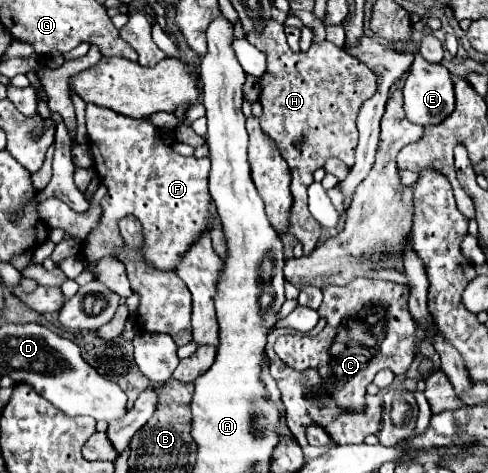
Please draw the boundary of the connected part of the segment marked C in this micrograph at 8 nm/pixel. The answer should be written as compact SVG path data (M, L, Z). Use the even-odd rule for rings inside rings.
M354 279L344 287L326 285L322 293L324 301L318 313L328 321L326 327L314 337L282 335L278 337L274 351L292 369L298 371L302 371L302 367L318 369L334 401L350 405L354 409L362 409L366 387L380 369L388 367L396 375L402 375L414 361L416 325L406 307L408 289L404 285L394 285L390 281Z

